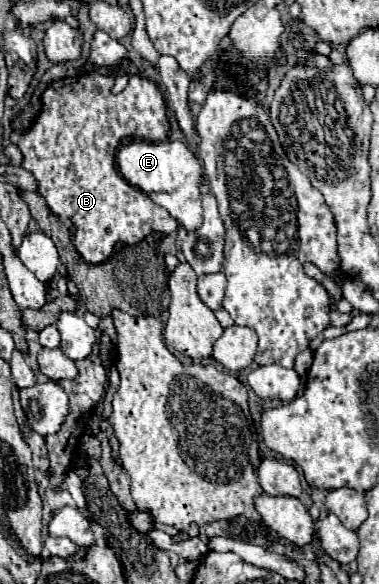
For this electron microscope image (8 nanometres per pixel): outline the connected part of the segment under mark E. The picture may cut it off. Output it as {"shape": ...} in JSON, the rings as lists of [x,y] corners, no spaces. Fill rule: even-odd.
{"shape":[[[124,140],[118,150],[118,170],[132,186],[140,188],[152,202],[166,208],[186,230],[202,224],[202,196],[198,192],[202,166],[180,140],[146,142],[146,140]]]}

